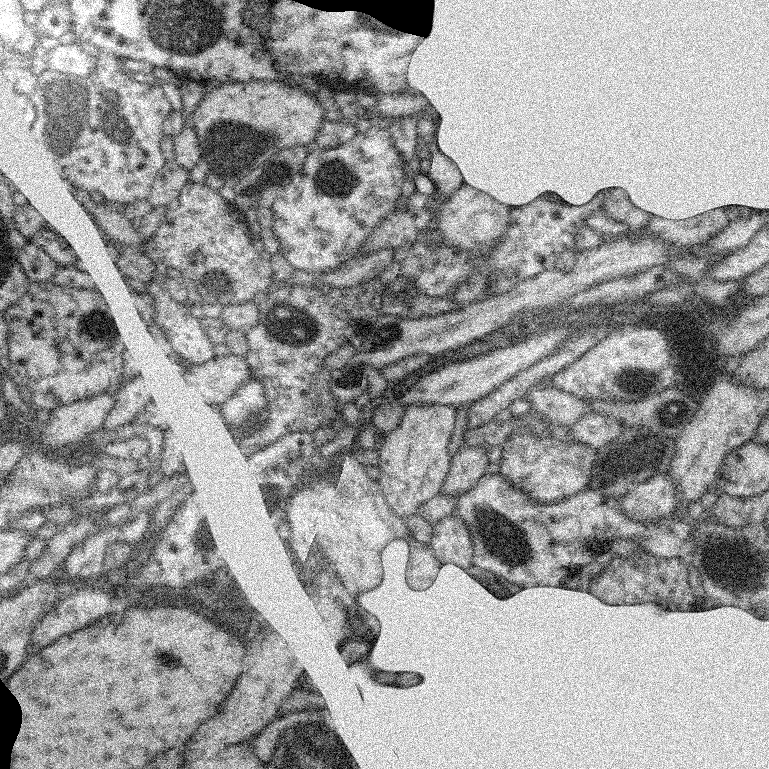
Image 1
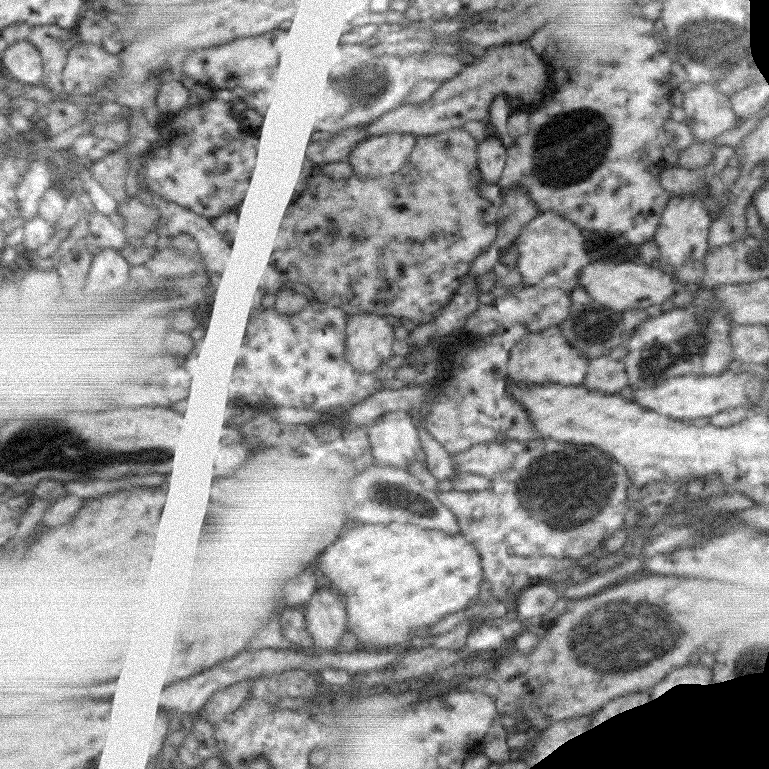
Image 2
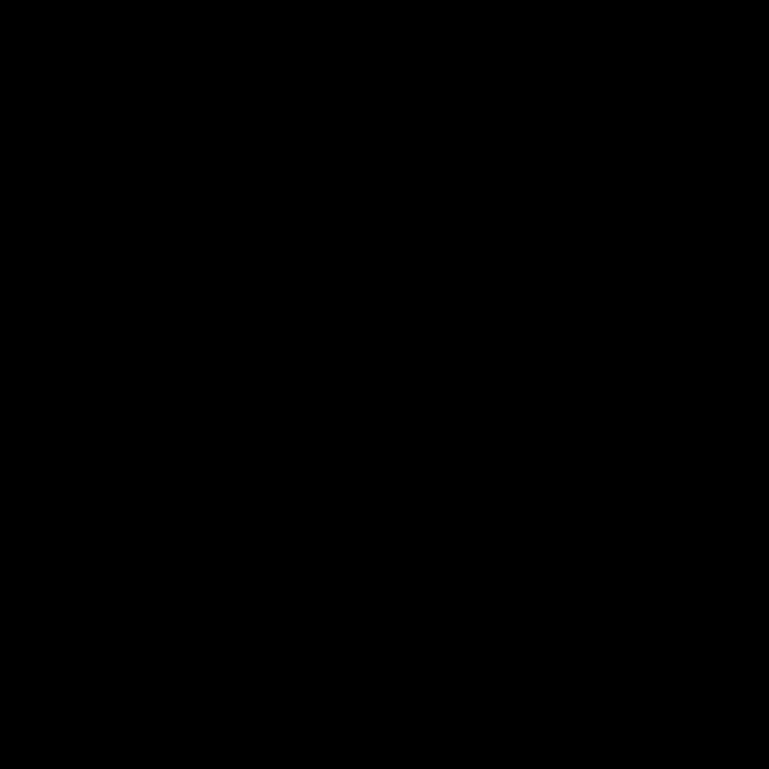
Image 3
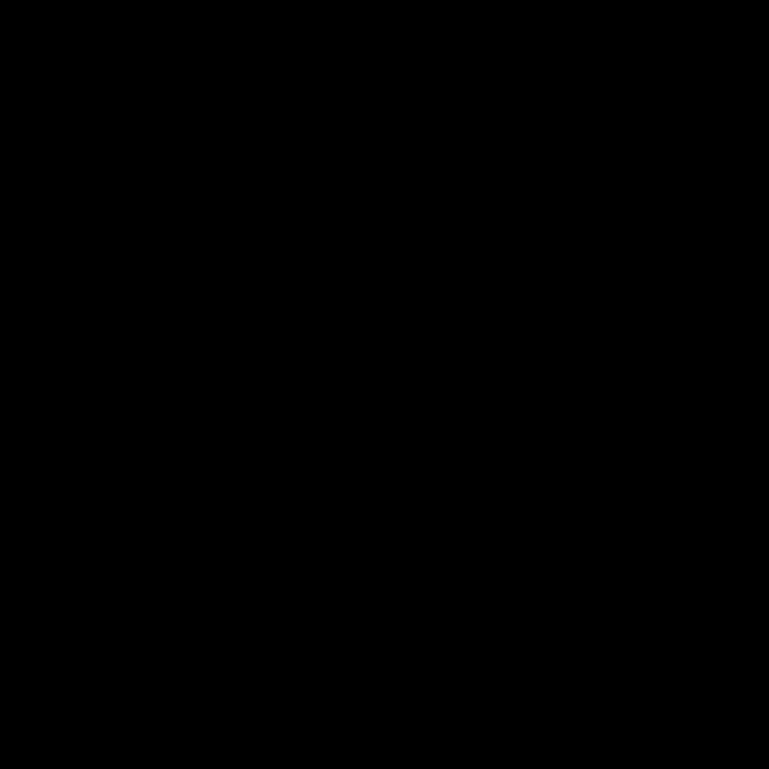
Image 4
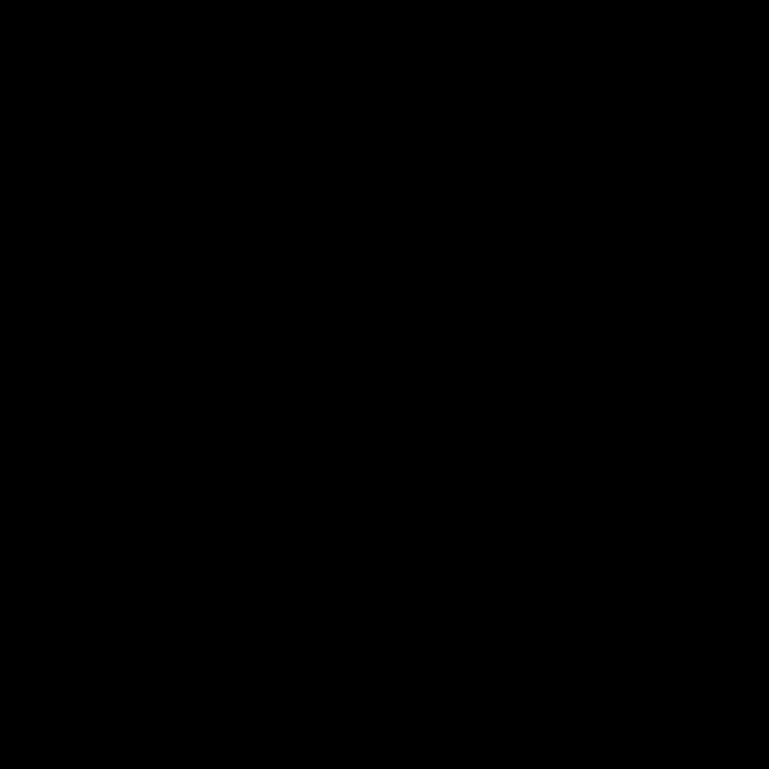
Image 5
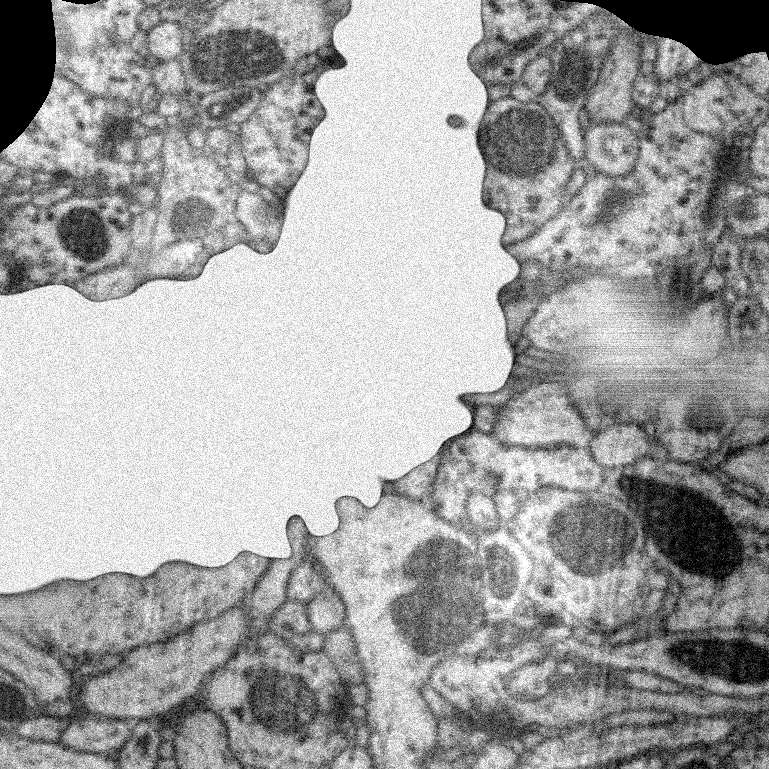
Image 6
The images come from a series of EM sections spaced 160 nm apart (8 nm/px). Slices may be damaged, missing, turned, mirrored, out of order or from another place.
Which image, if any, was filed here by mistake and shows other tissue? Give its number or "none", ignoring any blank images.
none

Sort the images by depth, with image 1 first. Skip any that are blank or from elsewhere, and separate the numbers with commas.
1, 6, 2

